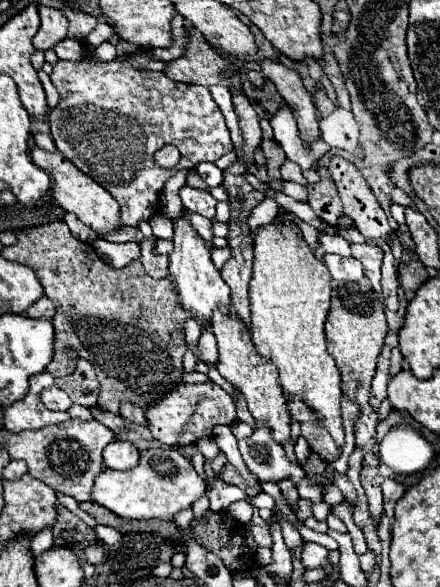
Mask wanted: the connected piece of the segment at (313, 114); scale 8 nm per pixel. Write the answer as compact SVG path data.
M267 58L261 62L261 68L263 68L263 74L277 86L279 94L285 98L285 102L293 110L301 140L307 146L311 146L315 140L321 138L321 132L319 132L317 108L311 100L311 94L301 84L299 74L295 70L287 68L285 64L279 64L279 62L267 60Z

